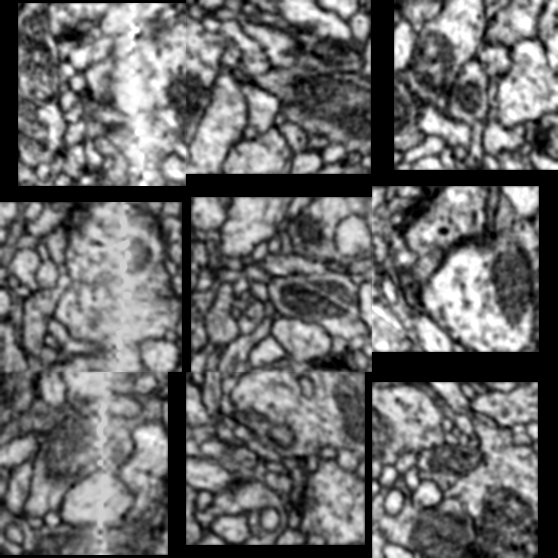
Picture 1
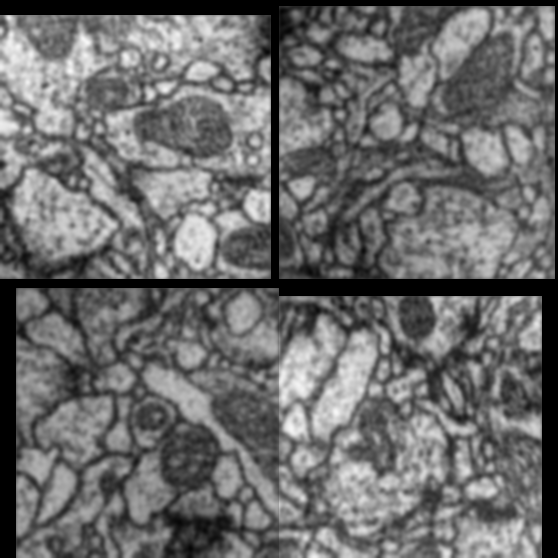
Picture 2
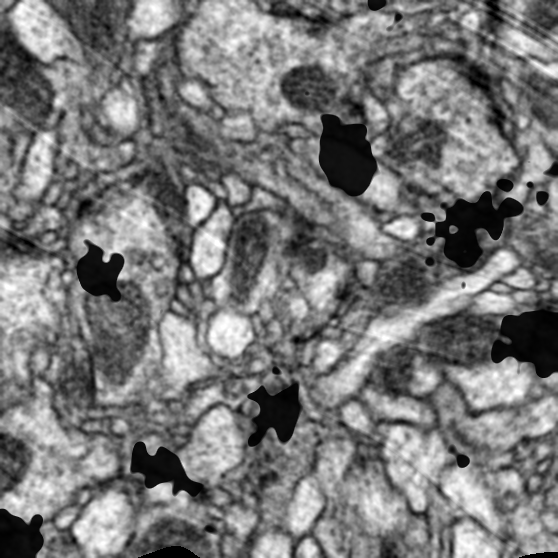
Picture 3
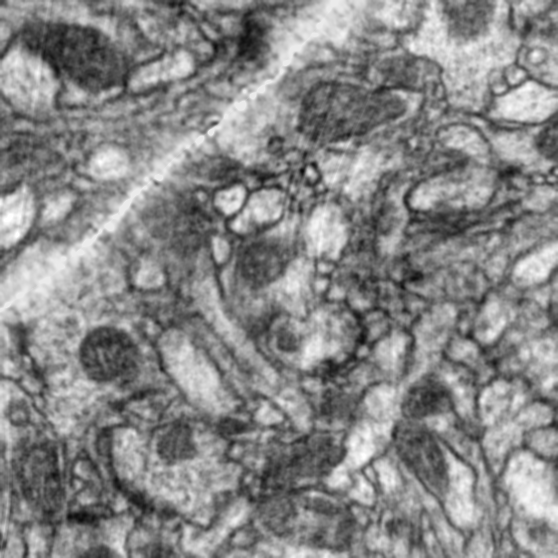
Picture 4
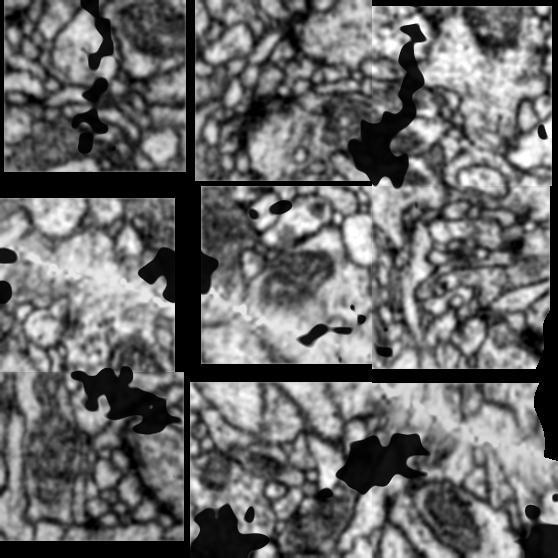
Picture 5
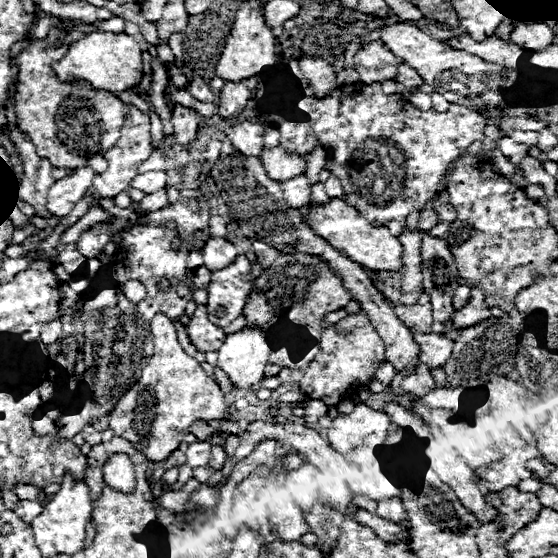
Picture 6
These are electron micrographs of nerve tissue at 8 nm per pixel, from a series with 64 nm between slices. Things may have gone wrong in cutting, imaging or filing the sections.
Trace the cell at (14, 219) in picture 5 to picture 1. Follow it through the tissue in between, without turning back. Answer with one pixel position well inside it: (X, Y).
(49, 386)

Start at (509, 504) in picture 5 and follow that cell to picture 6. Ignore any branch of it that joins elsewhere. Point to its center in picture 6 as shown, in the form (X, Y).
(386, 529)

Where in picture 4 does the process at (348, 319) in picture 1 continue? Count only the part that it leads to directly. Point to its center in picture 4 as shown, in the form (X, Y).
(276, 268)

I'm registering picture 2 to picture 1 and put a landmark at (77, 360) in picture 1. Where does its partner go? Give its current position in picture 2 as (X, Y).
(500, 183)

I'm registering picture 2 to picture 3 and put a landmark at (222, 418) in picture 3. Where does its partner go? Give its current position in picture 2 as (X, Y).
(97, 226)

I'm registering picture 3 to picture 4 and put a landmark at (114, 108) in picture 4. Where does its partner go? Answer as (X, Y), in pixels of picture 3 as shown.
(70, 115)

